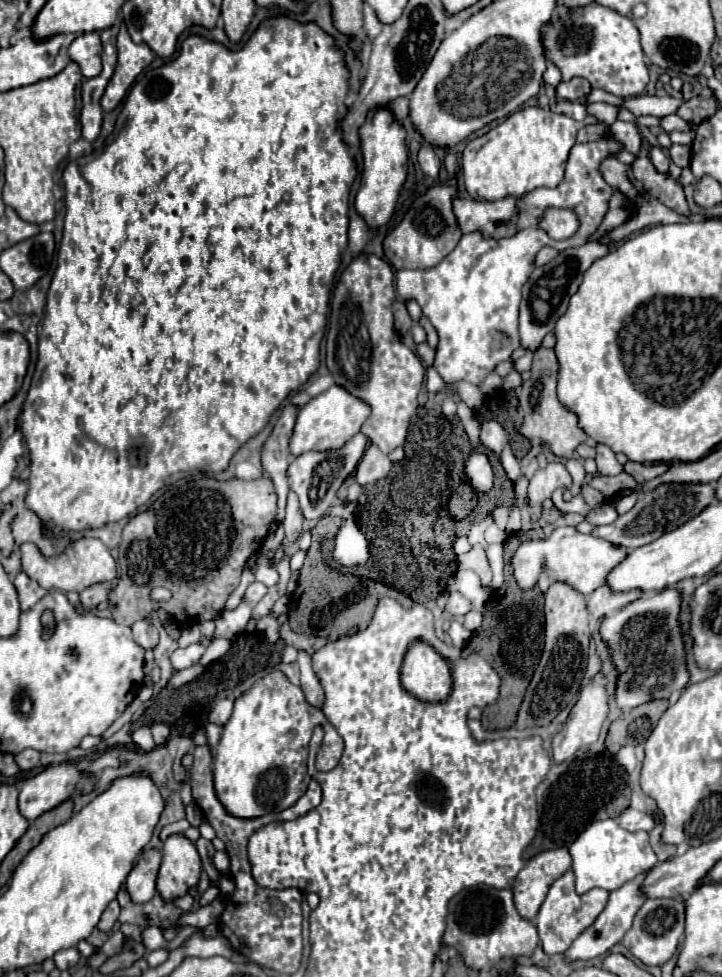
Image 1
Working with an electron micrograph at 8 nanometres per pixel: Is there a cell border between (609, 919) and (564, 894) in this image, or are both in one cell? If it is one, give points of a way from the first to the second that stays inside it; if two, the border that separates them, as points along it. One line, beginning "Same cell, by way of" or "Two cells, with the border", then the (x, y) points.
Two cells, with the border (564, 954), (574, 943), (574, 940), (596, 921), (600, 912), (604, 910), (608, 903), (609, 893)

